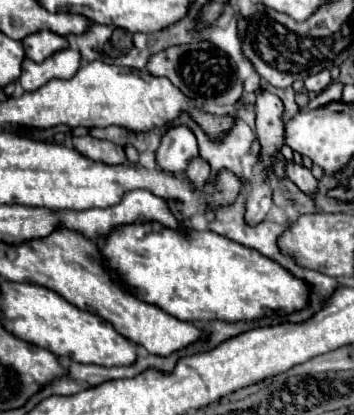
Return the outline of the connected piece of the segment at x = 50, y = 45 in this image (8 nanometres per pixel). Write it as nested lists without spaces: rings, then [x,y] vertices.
[[[36,32],[30,34],[22,40],[26,58],[34,60],[34,62],[42,62],[44,58],[48,58],[50,54],[54,54],[56,50],[62,50],[68,46],[68,40],[62,36],[56,36],[52,32]]]

